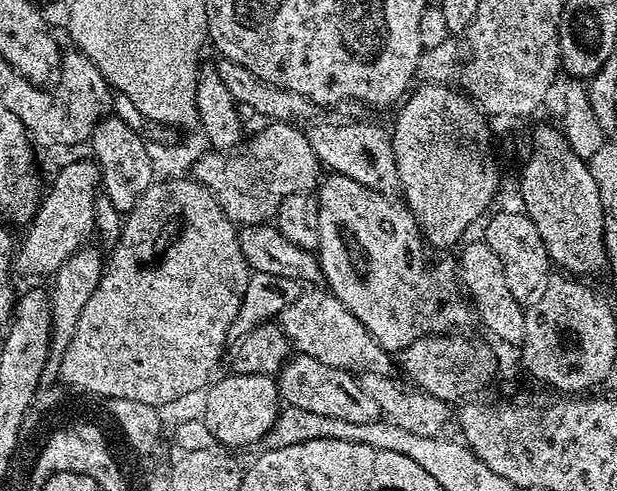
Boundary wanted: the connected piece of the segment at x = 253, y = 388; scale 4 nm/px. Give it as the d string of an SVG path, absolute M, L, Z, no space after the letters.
M227 374L204 393L201 419L214 441L229 450L258 445L269 432L281 409L280 392L274 377Z

